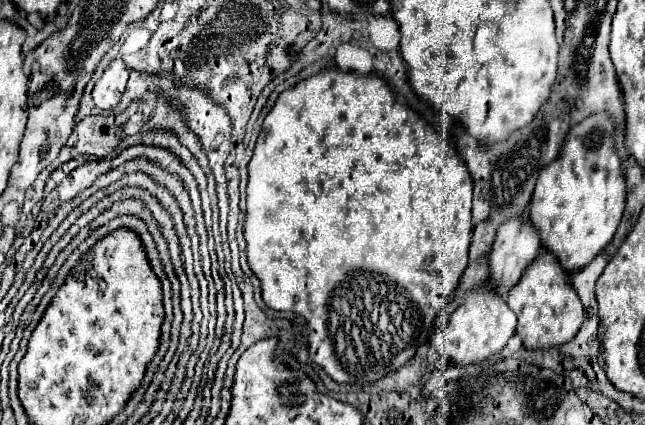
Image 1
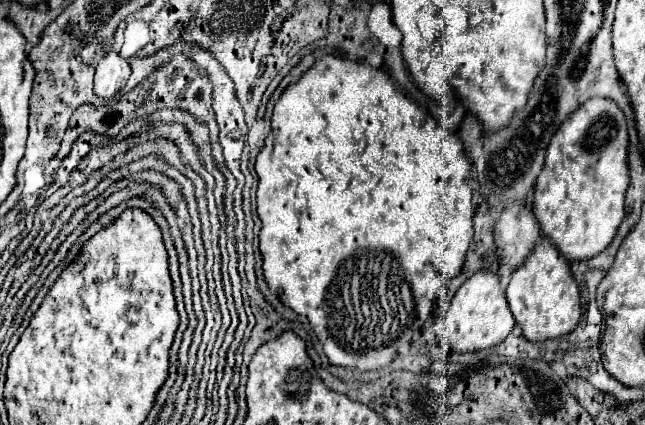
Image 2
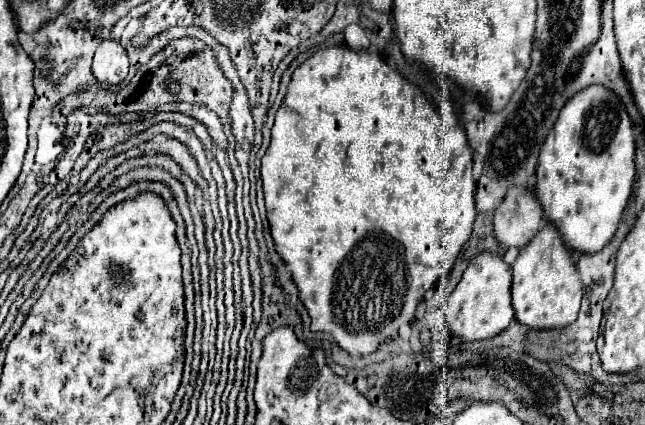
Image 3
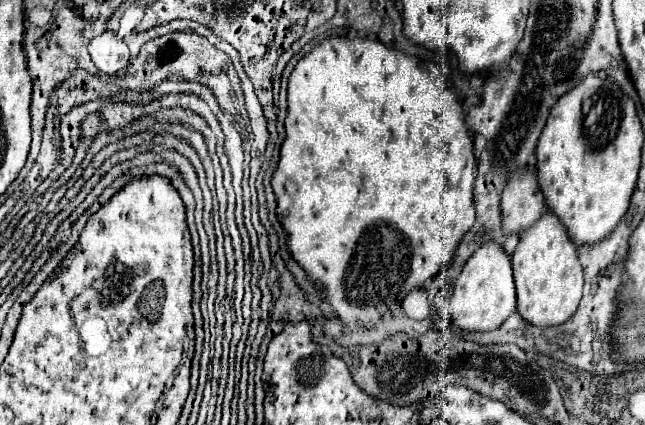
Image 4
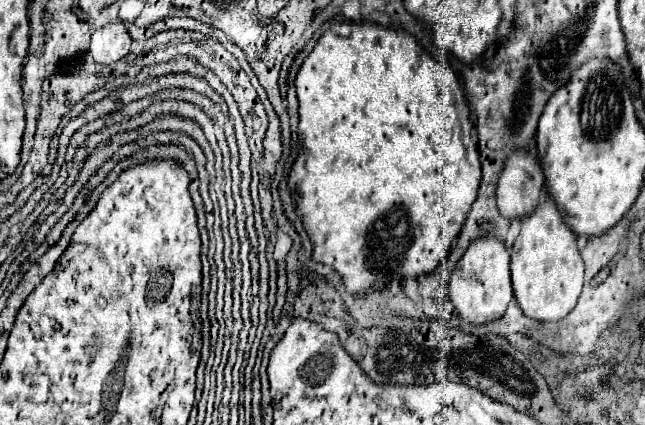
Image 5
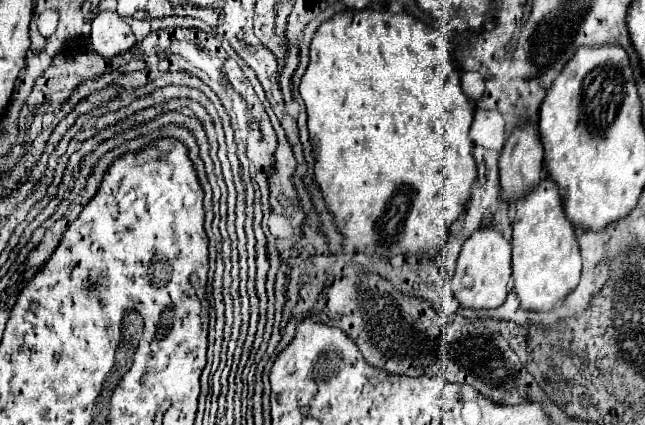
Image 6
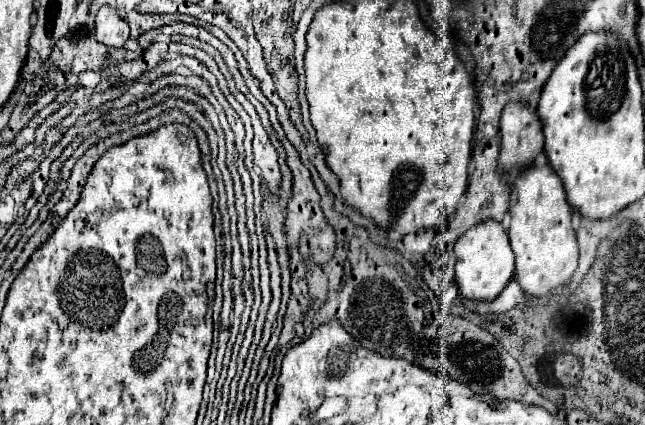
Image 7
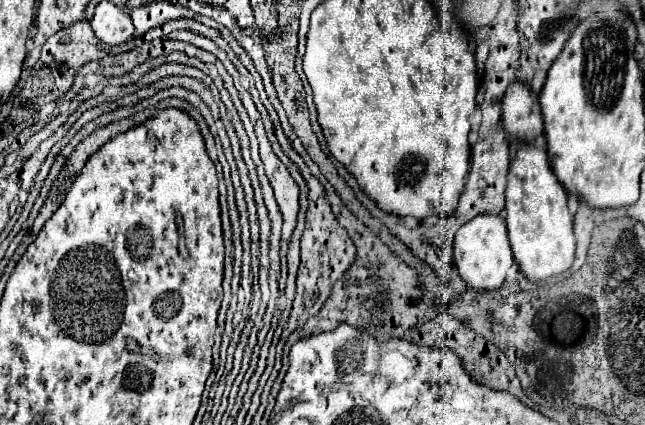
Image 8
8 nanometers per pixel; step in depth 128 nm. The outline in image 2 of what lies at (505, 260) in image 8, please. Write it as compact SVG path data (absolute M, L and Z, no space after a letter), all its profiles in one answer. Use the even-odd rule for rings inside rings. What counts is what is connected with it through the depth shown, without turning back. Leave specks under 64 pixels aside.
M480 270L472 278L468 278L468 282L464 282L452 298L452 306L444 322L444 336L448 338L448 348L452 352L476 352L500 344L512 332L516 322L508 308L506 294L500 288L498 274Z

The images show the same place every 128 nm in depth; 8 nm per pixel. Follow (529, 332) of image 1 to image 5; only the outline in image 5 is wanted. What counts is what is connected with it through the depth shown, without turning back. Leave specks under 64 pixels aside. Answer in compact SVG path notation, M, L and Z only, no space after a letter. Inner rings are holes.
M550 198L520 220L522 230L512 246L512 286L514 296L528 318L548 322L560 320L572 312L582 292L584 262L576 248L576 236L564 224L556 204Z

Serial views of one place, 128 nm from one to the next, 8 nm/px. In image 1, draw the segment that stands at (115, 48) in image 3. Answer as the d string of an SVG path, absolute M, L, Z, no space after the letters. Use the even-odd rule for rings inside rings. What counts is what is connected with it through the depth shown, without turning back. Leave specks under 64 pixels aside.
M114 60L104 70L102 78L94 84L94 90L92 90L94 104L100 110L112 110L112 108L116 108L116 104L120 102L122 92L126 88L128 76L130 76L130 70L126 68L126 64L122 60Z

